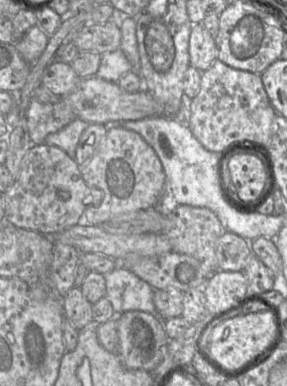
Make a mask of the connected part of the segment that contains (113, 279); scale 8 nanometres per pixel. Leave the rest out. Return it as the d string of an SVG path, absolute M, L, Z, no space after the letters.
M121 266L104 276L105 297L111 303L115 316L127 311L143 311L157 315L153 302L155 289L146 281Z

